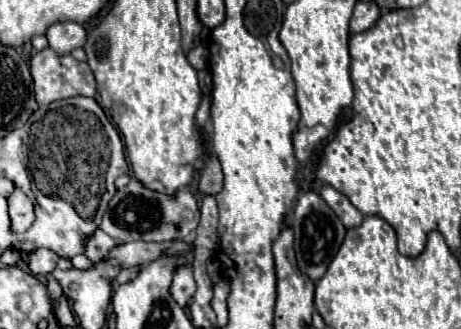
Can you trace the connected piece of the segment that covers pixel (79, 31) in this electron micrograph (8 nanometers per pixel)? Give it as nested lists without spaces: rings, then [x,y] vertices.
[[[70,20],[56,22],[46,30],[46,38],[48,38],[52,50],[56,50],[58,54],[68,54],[70,50],[84,44],[86,28],[76,22],[70,22]]]

